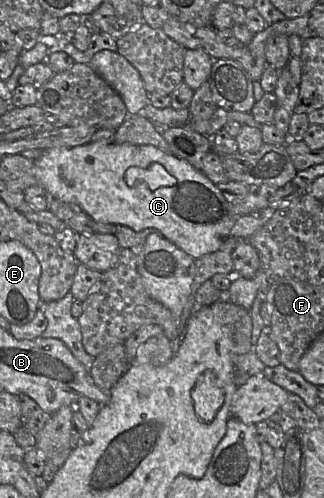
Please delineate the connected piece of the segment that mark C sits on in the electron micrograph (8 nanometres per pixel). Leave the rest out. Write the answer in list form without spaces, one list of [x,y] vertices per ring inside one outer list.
[[[89,142],[72,148],[54,147],[43,151],[34,166],[39,185],[50,197],[72,205],[96,222],[124,225],[134,231],[156,229],[194,259],[218,251],[239,217],[231,214],[229,203],[205,174],[152,145]]]

